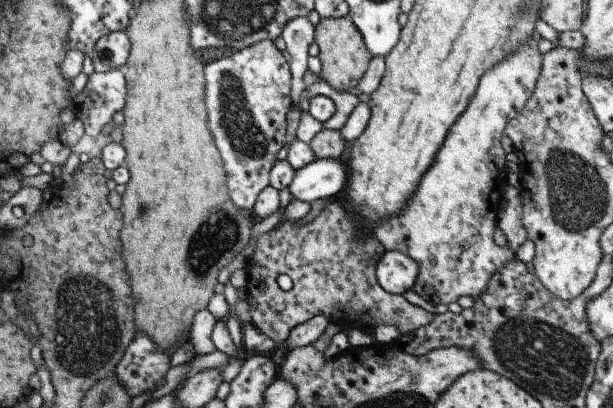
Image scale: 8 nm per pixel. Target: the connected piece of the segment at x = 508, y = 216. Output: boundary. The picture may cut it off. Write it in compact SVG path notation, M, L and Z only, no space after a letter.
M508 185L502 193L505 200L505 210L497 215L497 228L504 233L506 246L514 253L523 242L528 240L526 231L520 222L521 206L518 198L519 192Z

